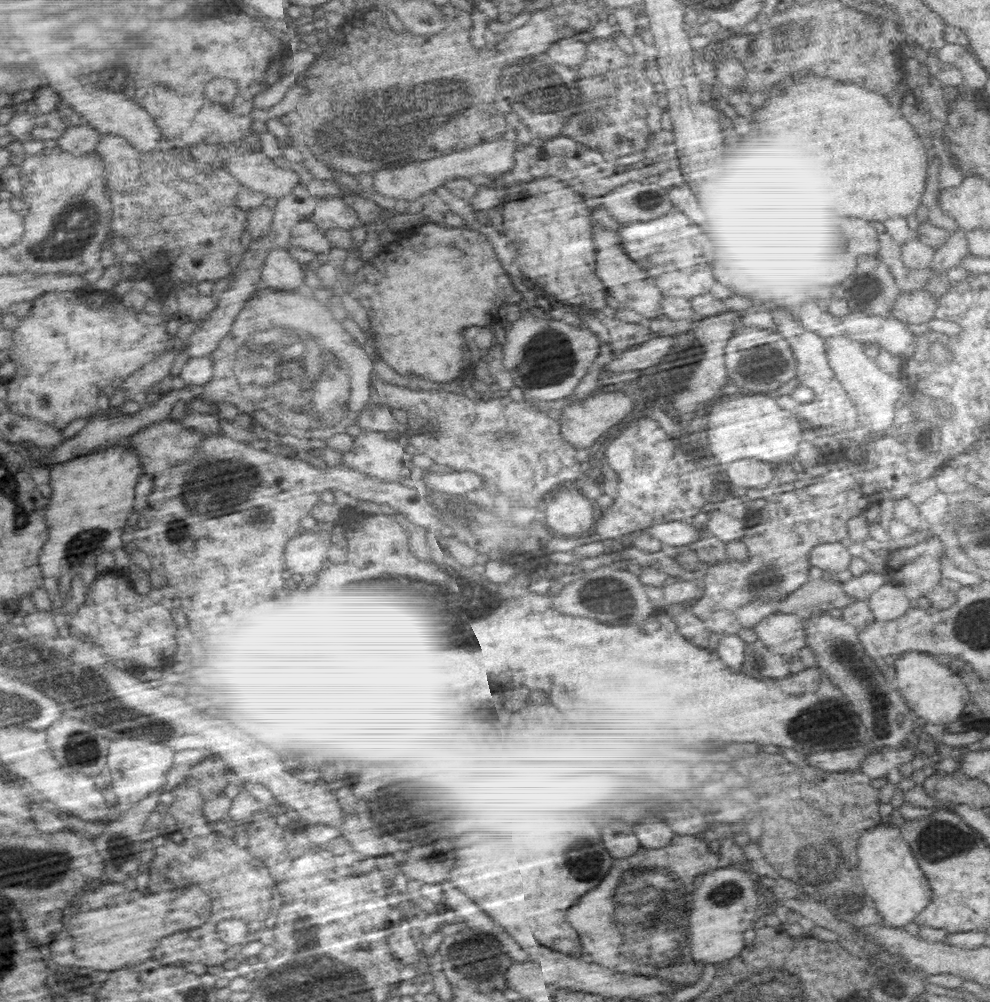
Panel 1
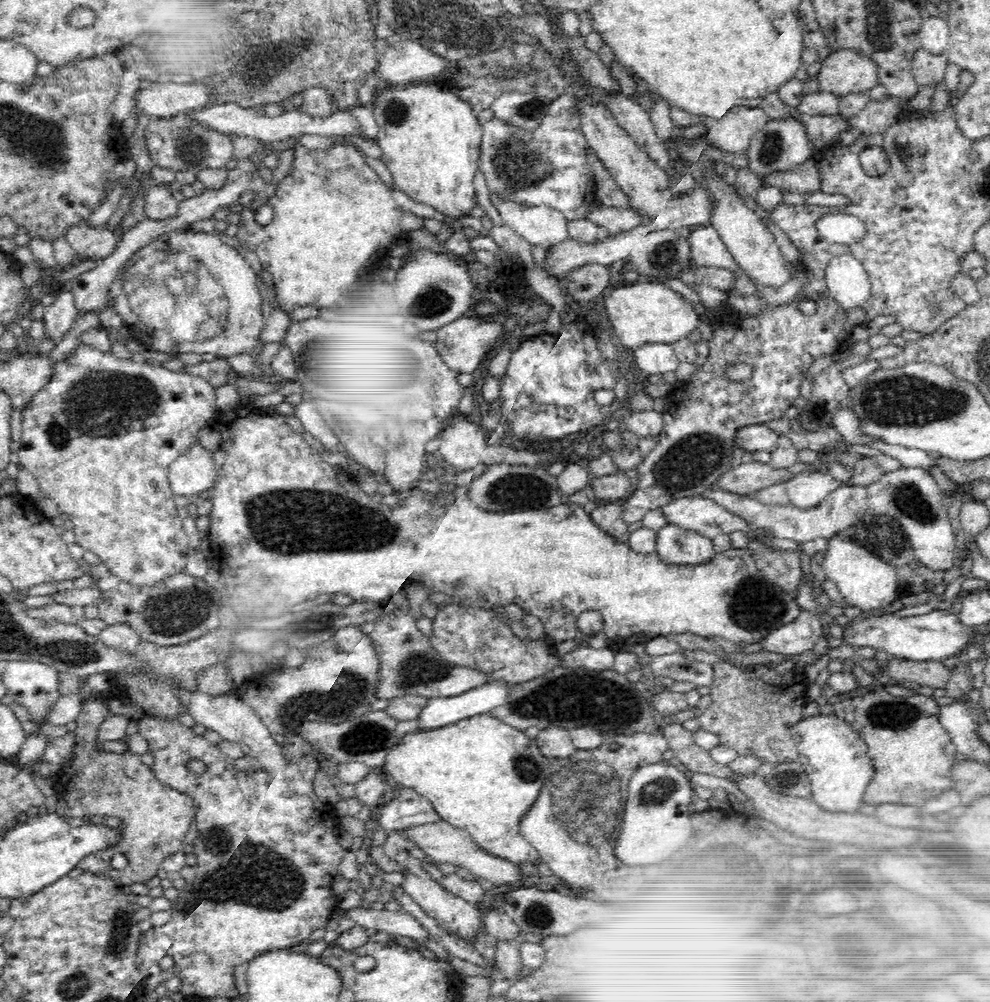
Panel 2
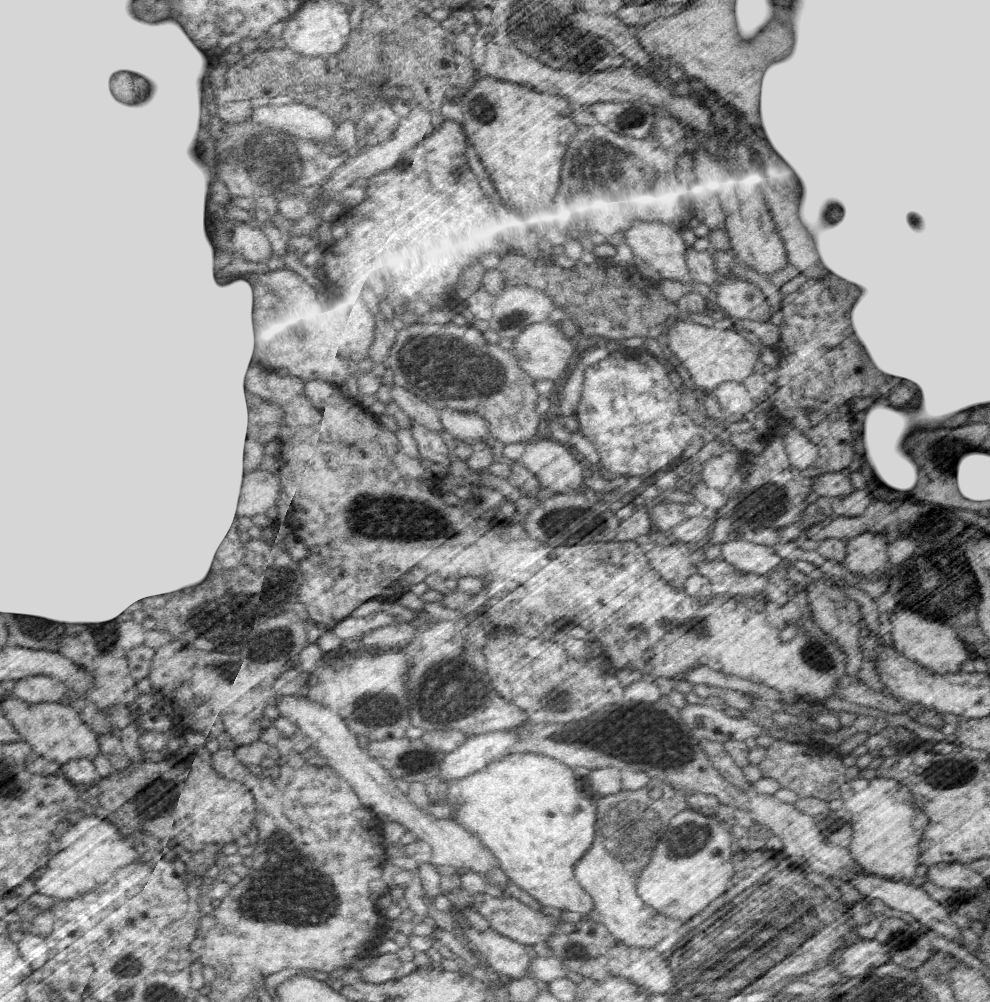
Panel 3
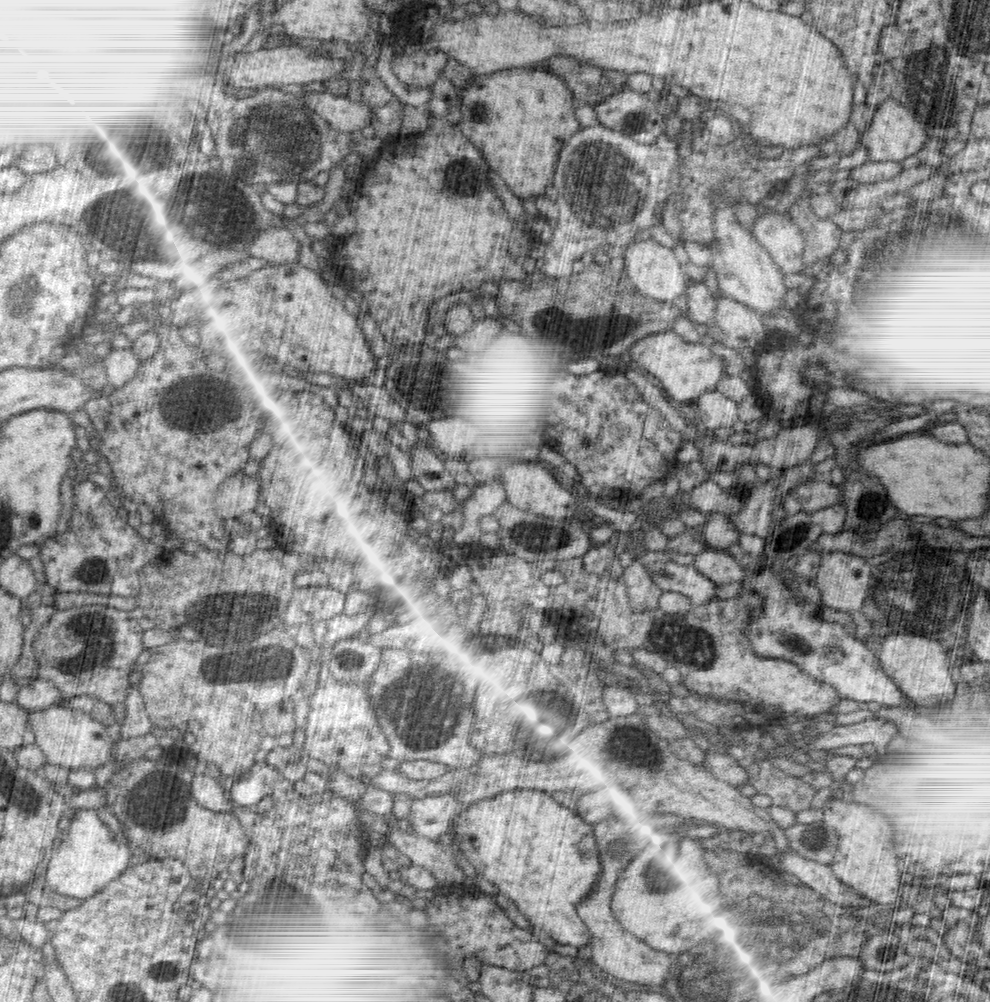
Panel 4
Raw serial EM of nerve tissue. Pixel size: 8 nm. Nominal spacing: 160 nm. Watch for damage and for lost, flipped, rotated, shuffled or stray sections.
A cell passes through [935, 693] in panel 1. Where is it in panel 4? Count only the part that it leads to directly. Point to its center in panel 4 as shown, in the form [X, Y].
[919, 667]

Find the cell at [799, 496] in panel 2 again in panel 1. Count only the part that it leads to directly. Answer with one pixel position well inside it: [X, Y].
[891, 602]

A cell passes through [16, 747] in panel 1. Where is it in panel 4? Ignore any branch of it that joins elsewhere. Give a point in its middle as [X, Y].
[71, 740]

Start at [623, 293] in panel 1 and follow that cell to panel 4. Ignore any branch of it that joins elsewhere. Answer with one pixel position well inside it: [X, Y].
[654, 268]

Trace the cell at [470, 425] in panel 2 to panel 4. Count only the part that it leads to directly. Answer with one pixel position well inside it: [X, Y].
[528, 486]

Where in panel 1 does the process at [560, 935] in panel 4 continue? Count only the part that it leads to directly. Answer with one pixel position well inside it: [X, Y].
[537, 865]

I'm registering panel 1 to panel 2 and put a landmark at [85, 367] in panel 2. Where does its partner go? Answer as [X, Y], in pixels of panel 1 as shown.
[201, 448]

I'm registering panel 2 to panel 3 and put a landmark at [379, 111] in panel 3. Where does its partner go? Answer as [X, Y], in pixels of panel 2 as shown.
[296, 86]

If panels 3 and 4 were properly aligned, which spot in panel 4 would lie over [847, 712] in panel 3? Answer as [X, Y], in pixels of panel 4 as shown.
[829, 722]

